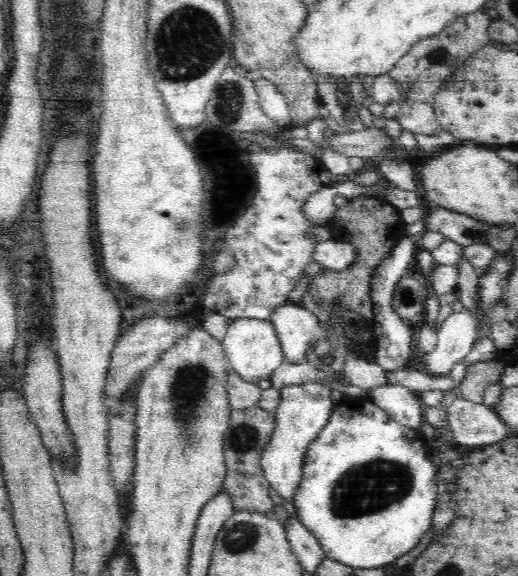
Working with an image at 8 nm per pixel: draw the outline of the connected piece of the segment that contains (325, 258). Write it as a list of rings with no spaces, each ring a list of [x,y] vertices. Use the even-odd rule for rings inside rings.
[[[334,239],[321,241],[317,242],[312,257],[314,261],[325,265],[328,269],[346,271],[356,261],[356,248],[350,243]]]

